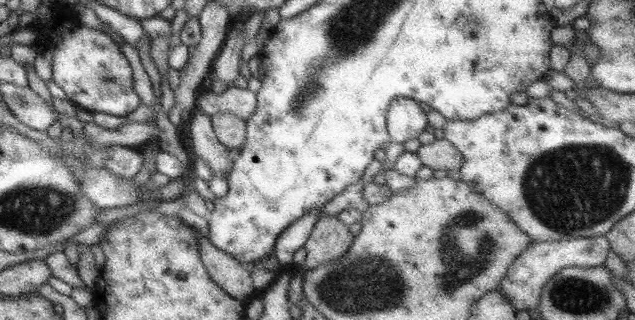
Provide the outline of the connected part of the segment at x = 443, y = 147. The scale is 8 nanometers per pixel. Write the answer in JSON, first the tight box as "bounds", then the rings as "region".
{"bounds":[416,138,463,170],"region":[[[445,138],[423,144],[416,154],[421,158],[423,166],[432,170],[460,170],[463,163],[463,154]]]}

